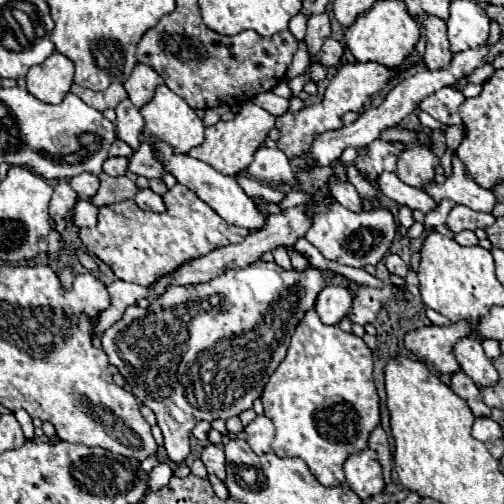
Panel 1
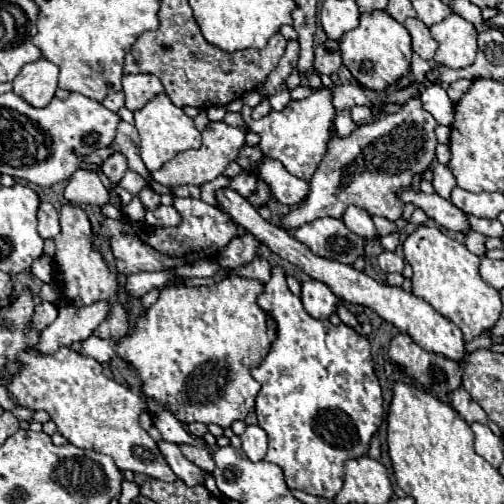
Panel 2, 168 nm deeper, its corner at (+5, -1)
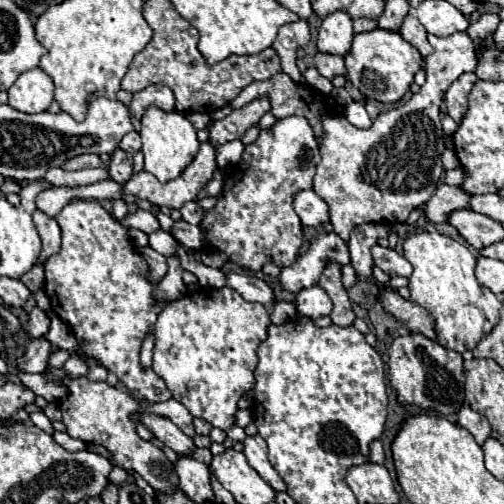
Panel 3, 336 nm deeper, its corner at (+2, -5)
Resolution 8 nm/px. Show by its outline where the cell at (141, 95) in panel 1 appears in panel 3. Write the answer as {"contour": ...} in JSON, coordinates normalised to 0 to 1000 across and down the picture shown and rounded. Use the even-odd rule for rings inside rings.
{"contour":[[[302,167],[294,175],[286,175],[282,183],[270,183],[258,206],[258,222],[262,230],[270,230],[274,238],[286,230],[290,214],[310,210],[325,222],[341,222],[345,218],[345,187],[333,171],[317,171],[317,167]]]}

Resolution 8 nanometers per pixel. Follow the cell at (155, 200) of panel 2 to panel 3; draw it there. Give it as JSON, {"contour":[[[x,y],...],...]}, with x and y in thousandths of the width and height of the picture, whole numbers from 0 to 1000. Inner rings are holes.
{"contour":[[[270,417],[266,425],[254,425],[254,433],[242,437],[246,448],[262,448],[262,452],[274,452],[290,464],[302,464],[310,456],[317,456],[317,444],[313,444],[313,433],[290,417]]]}

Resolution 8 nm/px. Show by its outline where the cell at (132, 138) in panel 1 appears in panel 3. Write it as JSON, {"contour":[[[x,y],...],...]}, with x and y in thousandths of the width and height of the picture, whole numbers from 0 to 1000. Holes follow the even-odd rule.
{"contour":[[[254,262],[254,266],[242,274],[238,294],[250,298],[250,302],[258,302],[258,306],[274,302],[274,298],[282,294],[282,286],[278,286],[278,266],[274,266],[274,262]]]}

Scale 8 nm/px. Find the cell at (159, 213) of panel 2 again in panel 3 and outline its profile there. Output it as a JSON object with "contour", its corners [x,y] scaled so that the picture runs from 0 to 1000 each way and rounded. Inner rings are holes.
{"contour":[[[365,437],[349,440],[345,444],[345,456],[341,456],[341,468],[365,484],[369,492],[381,492],[381,496],[397,496],[405,488],[405,472],[401,472],[401,460],[393,448],[381,448]]]}

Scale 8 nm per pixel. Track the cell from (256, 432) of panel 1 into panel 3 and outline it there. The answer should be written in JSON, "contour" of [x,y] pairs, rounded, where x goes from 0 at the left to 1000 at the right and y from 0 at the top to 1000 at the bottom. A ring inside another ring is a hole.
{"contour":[[[516,861],[508,865],[488,865],[484,873],[484,901],[492,909],[492,921],[544,968],[544,972],[560,972],[567,976],[567,960],[560,956],[560,948],[552,948],[548,933],[536,925],[532,905],[528,905],[528,877]]]}

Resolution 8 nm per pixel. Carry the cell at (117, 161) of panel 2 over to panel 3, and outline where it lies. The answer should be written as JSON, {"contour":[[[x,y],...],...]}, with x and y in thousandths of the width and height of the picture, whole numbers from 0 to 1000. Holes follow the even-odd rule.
{"contour":[[[230,294],[222,306],[222,321],[214,329],[214,345],[226,361],[246,365],[262,345],[262,306],[250,306],[246,298]]]}

